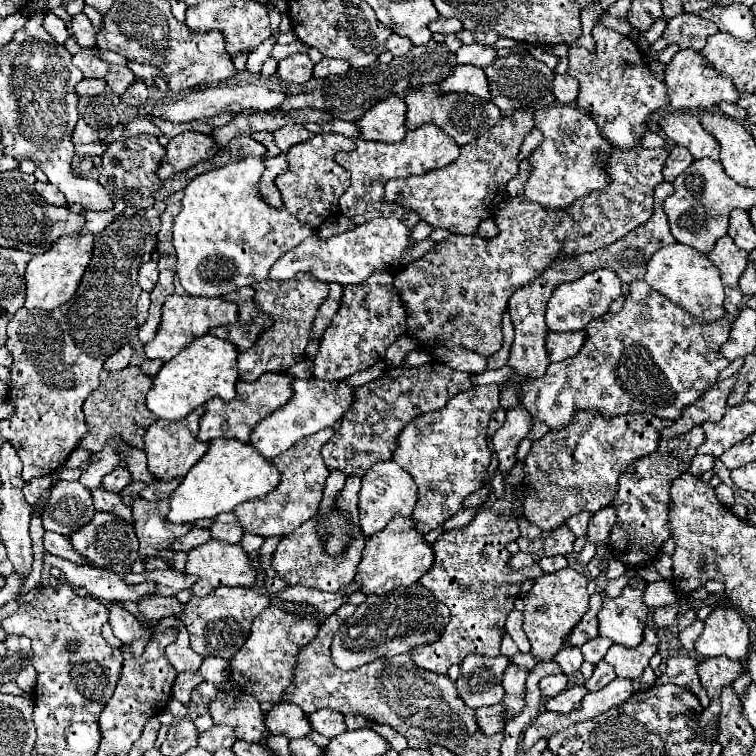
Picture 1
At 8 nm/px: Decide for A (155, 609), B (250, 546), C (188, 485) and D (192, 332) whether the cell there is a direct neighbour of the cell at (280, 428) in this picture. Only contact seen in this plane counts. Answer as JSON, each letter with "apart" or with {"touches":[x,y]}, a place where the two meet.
{"A":"apart","B":"apart","C":{"touches":[259,451]},"D":"apart"}

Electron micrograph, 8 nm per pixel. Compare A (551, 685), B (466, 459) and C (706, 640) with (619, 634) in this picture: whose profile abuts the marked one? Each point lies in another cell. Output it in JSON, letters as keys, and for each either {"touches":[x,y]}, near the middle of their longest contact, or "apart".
{"A":"apart","B":"apart","C":"apart"}

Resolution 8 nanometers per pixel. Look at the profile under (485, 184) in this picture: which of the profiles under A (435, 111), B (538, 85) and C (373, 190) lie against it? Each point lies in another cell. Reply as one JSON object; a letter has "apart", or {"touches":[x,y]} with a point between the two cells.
{"A":{"touches":[483,134]},"B":{"touches":[519,110]},"C":{"touches":[421,173]}}

